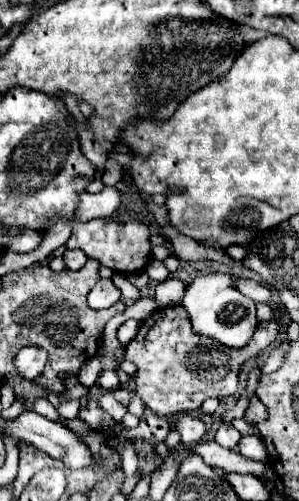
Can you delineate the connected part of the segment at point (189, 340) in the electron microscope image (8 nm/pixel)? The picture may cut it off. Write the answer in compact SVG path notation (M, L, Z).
M169 306L157 310L153 316L141 322L137 336L125 348L125 360L137 364L137 394L159 416L171 416L181 412L199 410L201 400L199 394L211 390L219 380L229 372L239 372L241 364L251 356L259 354L271 344L279 342L279 326L277 322L261 322L251 342L239 350L223 352L223 346L213 338L195 336L191 330L191 322L183 306Z

